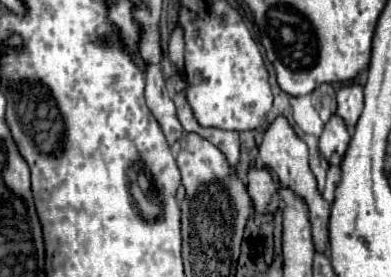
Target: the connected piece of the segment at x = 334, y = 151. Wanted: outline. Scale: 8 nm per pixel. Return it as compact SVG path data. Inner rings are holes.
M332 115L332 119L324 125L324 133L320 135L320 153L322 157L334 165L340 167L344 153L348 149L350 143L350 135L348 129L344 125L344 121L338 115Z

